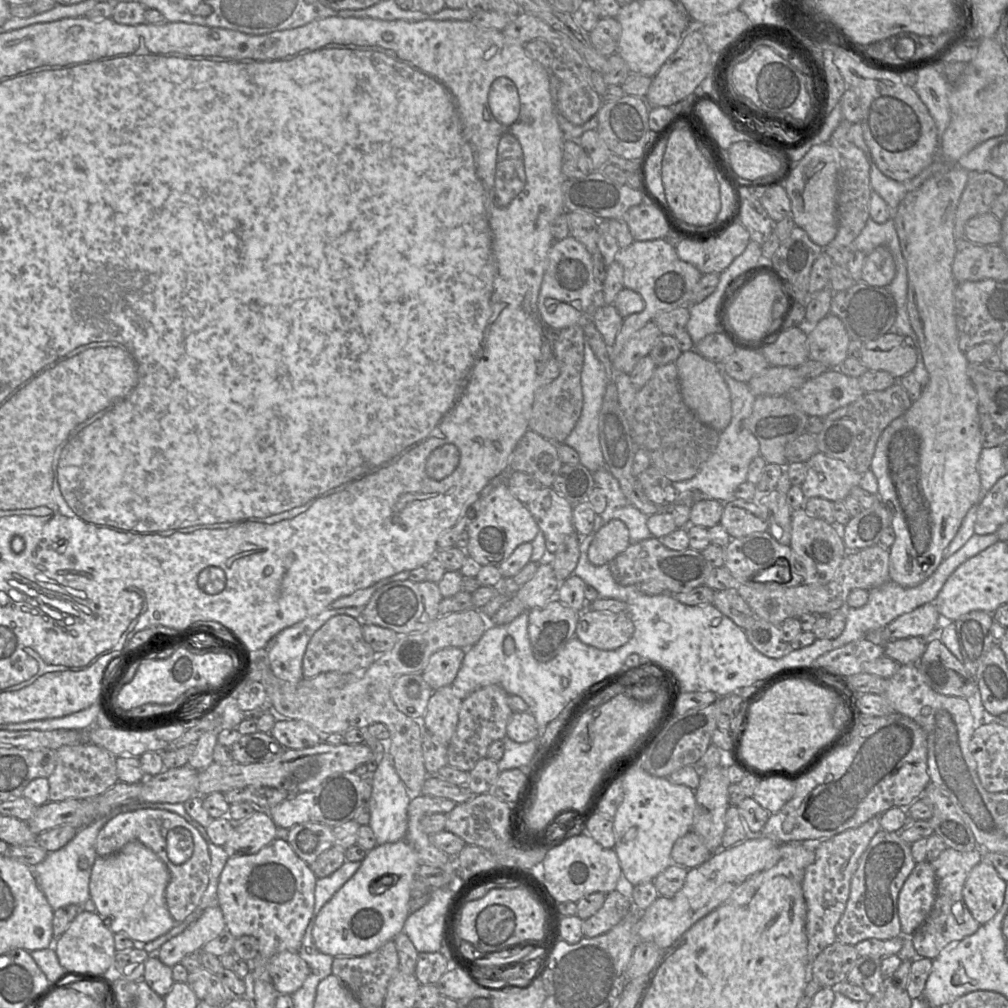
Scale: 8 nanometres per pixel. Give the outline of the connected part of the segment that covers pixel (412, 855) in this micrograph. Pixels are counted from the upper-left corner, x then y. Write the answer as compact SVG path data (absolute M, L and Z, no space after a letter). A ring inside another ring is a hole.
M405 839L369 850L358 870L318 912L312 928L315 947L333 957L362 956L393 940L410 914L411 883L419 865L416 851Z

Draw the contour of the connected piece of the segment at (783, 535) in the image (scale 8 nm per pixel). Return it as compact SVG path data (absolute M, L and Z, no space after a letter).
M776 489L760 494L758 503L768 512L768 533L780 544L790 545L792 509L787 503L786 495Z

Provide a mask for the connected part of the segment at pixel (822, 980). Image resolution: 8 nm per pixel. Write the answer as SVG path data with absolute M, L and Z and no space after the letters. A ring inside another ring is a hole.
M835 941L820 952L810 965L810 978L823 987L833 987L846 980L859 954L855 945Z

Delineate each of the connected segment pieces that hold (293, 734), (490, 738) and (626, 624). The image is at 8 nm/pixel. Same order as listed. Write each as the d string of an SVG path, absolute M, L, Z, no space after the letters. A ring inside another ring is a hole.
M277 717L270 734L286 749L313 747L324 737L305 721L279 717Z
M499 685L482 687L462 700L458 724L447 745L448 765L465 772L471 771L480 759L487 757L490 744L506 736L512 714L508 693Z
M585 606L580 612L575 636L600 650L615 650L633 636L635 627L627 614L595 611Z

